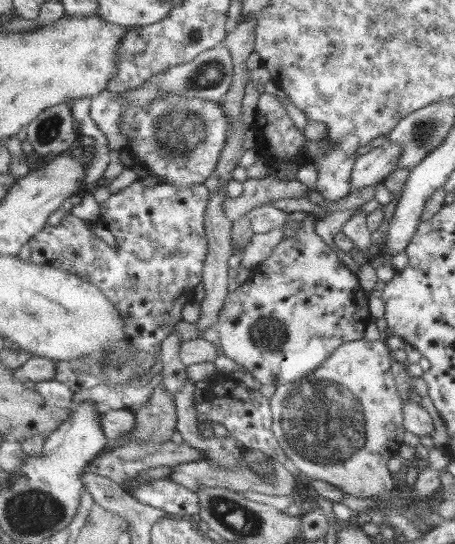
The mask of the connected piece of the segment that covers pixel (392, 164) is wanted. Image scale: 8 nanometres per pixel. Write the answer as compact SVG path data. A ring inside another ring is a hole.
M389 141L359 155L352 173L353 188L365 189L385 181L389 174L399 168L399 155L401 147Z

